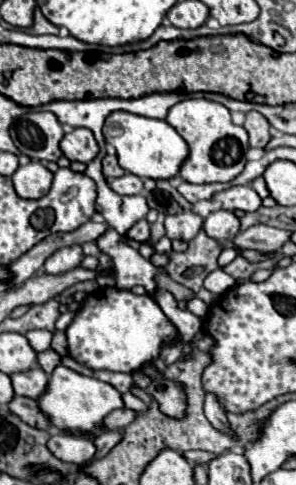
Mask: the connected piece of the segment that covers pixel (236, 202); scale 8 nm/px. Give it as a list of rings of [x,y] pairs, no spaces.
[[[233,186],[233,190],[223,190],[221,194],[215,194],[213,200],[219,200],[225,210],[257,212],[261,208],[261,198],[251,186]]]

